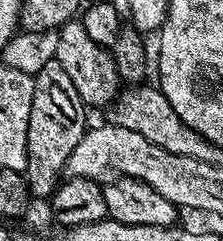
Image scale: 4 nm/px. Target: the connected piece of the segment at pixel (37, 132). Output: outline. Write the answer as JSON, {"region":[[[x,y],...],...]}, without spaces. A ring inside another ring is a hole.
{"region":[[[50,60],[33,78],[32,114],[28,114],[28,150],[24,175],[31,197],[49,198],[60,183],[72,150],[76,150],[80,138],[86,133],[87,109],[76,94],[76,86],[72,86],[72,78],[64,74],[64,66],[60,66],[58,60]]]}

